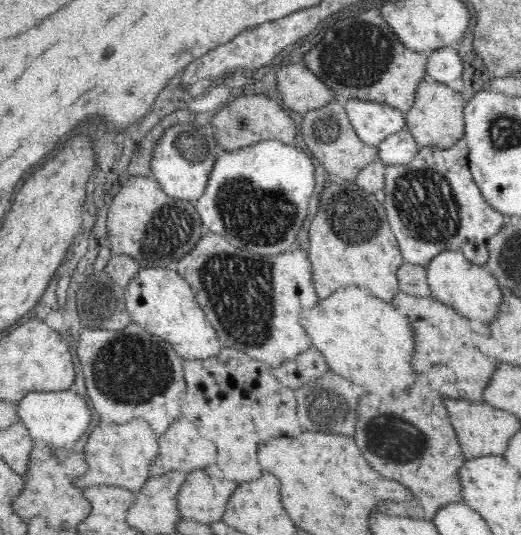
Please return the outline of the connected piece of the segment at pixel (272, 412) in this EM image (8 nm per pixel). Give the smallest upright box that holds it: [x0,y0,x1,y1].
[182,346,304,480]

